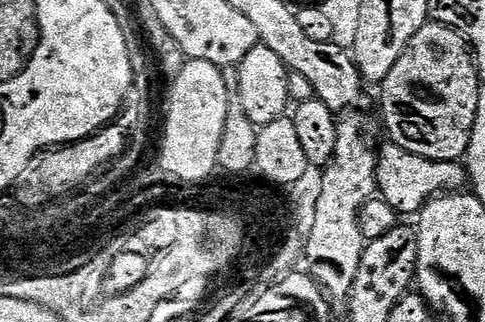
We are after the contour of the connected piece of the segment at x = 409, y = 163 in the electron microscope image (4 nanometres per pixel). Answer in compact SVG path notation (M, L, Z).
M392 143L386 144L380 150L377 159L377 193L380 200L386 201L399 215L420 214L433 198L464 190L466 185L467 169L461 161L423 159L423 155L403 151Z

